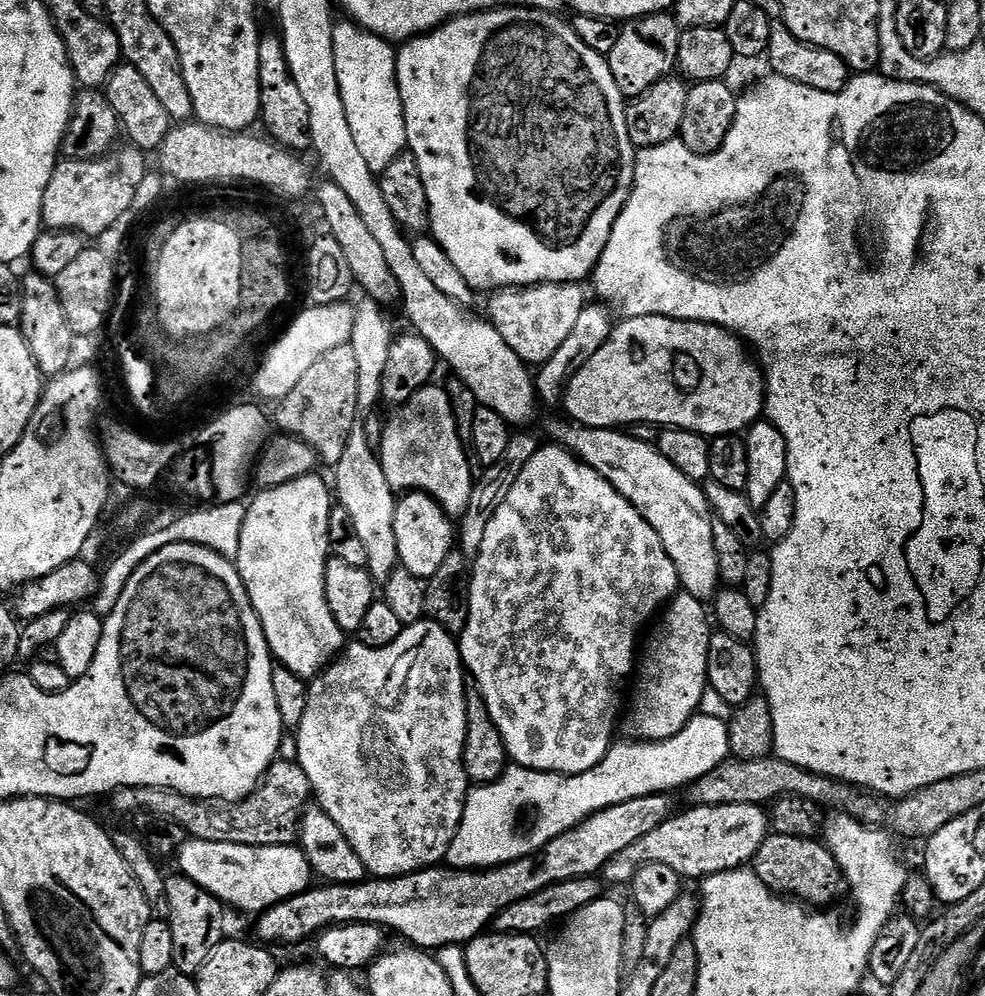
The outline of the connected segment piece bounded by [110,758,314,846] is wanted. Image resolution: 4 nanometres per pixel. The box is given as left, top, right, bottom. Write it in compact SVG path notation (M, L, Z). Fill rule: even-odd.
M277 758L268 767L268 773L258 787L245 800L217 802L196 800L169 788L117 788L111 793L112 808L116 812L152 812L158 818L178 822L188 831L189 837L206 842L230 842L238 846L282 846L296 844L300 819L309 807L314 793L306 770L295 759Z

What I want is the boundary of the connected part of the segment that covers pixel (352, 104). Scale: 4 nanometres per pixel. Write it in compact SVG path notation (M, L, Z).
M351 19L341 21L334 23L334 66L338 70L338 86L342 90L354 142L358 150L362 150L370 170L379 174L408 146L404 107L396 81L397 49L384 37L353 24Z

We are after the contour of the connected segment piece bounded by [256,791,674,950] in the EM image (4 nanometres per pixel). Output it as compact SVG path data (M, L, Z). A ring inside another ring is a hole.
M663 791L653 792L650 796L639 796L638 798L630 798L621 804L610 806L606 810L596 812L590 818L586 818L578 826L574 826L568 832L564 832L558 838L554 838L549 844L539 852L523 856L521 860L512 860L508 864L502 864L499 868L486 868L483 870L465 870L463 868L453 868L451 866L433 866L430 868L421 868L418 872L411 872L405 876L385 876L383 878L365 878L359 884L330 884L325 883L324 888L313 886L308 891L303 892L301 896L292 896L289 900L282 900L274 907L266 909L259 913L256 924L256 932L261 936L259 939L264 940L281 940L284 944L296 944L299 940L311 941L313 937L324 931L325 928L330 928L338 924L377 924L379 928L387 930L389 933L401 932L405 936L409 945L422 948L425 950L437 950L436 948L448 948L451 944L463 946L468 941L473 940L476 936L481 935L495 921L496 915L506 906L510 906L514 902L518 902L522 898L526 898L530 894L538 894L538 890L546 890L546 886L557 884L558 882L566 882L574 878L582 878L583 876L596 876L605 866L606 862L610 862L610 858L614 858L614 854L622 854L622 850L626 850L626 846L634 846L634 842L638 842L638 838L646 838L646 834L650 834L650 830L658 830L658 826L662 826L662 822L666 822L674 814L672 808L671 795L665 794Z

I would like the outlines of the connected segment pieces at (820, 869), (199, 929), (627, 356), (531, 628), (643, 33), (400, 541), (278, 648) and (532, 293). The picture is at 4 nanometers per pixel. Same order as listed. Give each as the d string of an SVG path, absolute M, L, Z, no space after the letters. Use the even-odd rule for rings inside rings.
M769 835L754 861L756 876L762 878L762 882L777 894L787 894L812 906L828 906L831 900L838 899L843 892L845 895L850 885L844 878L841 861L832 855L827 843L820 841L819 844L818 841L807 836Z
M183 874L169 875L164 881L163 903L168 904L166 919L174 934L174 967L177 972L195 977L215 948L226 939L224 932L225 905Z
M630 316L613 327L606 346L572 375L564 389L562 408L572 415L569 417L575 423L586 428L620 430L628 426L624 424L654 424L685 428L709 438L740 434L761 419L766 391L764 373L747 351L739 335L716 324L675 320L669 316Z
M552 442L549 448L537 447L534 458L522 466L518 478L504 492L504 501L496 507L486 526L486 538L482 538L482 546L471 565L470 575L472 589L468 592L468 621L458 636L460 658L467 675L478 682L480 696L486 702L490 718L504 739L509 761L521 768L535 772L558 772L561 776L577 776L586 770L594 770L594 766L606 758L614 743L612 735L616 732L616 719L619 716L621 719L626 704L625 692L638 668L636 639L640 636L640 627L648 623L651 625L657 613L681 591L678 570L674 570L674 562L670 562L670 554L666 554L662 538L654 534L654 526L650 526L650 522L638 514L636 507L625 496L618 494L618 490L614 490L602 474L598 474L598 470L581 464L567 448Z
M668 12L639 16L637 20L629 20L621 27L618 43L615 44L614 50L610 50L606 59L610 66L610 74L614 74L614 82L618 82L618 90L623 96L635 98L646 94L650 86L677 71L681 31L675 15Z
M410 492L397 499L394 533L399 567L425 578L432 576L434 570L446 562L446 554L453 552L454 541L458 536L453 517L447 516L437 500L425 492Z
M320 474L294 478L282 486L265 488L257 493L250 500L248 513L242 522L242 546L238 546L234 563L258 614L273 657L294 674L315 678L340 655L346 644L346 633L338 626L338 622L334 622L324 589L324 575L330 559L328 531L334 496L329 481L327 484Z
M583 283L532 284L529 288L498 288L487 297L487 319L502 334L506 346L529 366L539 366L554 358L558 346L566 342L582 314L586 297Z

